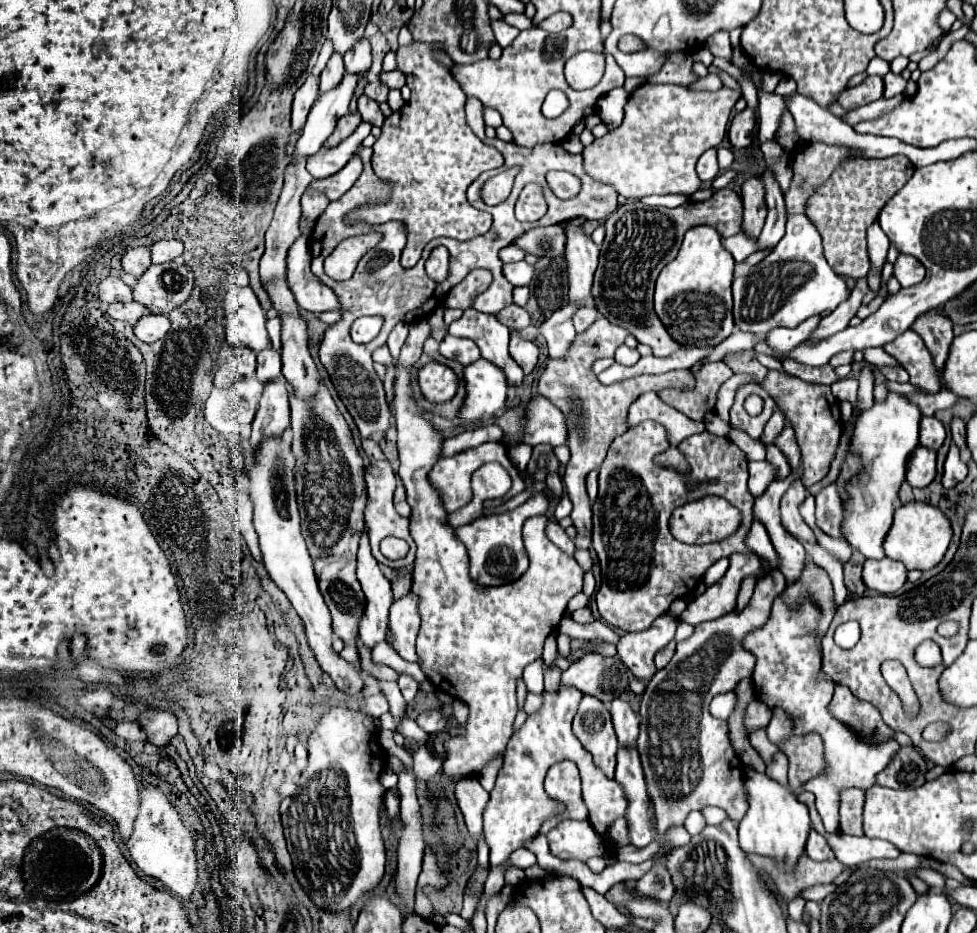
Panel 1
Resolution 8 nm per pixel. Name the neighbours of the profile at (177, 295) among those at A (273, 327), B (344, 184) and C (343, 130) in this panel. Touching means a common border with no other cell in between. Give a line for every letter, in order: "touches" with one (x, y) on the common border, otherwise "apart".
A: apart
B: apart
C: apart

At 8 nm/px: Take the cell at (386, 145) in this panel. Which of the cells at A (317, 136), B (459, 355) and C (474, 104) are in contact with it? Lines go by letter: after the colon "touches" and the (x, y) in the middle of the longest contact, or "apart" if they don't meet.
A: apart
B: apart
C: touches (466, 119)

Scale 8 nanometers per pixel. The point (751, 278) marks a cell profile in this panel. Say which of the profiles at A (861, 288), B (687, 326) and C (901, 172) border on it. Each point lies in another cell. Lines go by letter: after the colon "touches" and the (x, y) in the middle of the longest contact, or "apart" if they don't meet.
A: touches (841, 302)
B: touches (732, 304)
C: touches (831, 268)

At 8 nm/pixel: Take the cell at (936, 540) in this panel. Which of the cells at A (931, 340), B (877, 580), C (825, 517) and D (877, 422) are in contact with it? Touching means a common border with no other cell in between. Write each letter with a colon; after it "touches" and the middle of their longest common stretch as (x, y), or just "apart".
A: apart
B: touches (898, 561)
C: apart
D: touches (888, 531)

